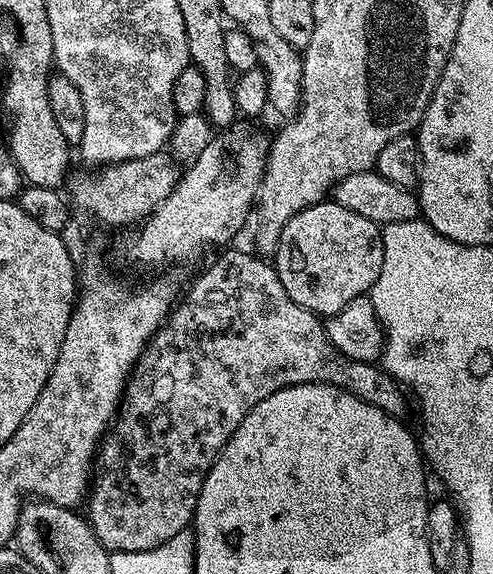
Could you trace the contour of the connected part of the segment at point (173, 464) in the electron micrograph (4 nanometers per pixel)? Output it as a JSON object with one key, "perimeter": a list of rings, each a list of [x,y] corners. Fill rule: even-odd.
{"perimeter":[[[227,251],[224,255],[217,256],[192,281],[191,288],[184,295],[182,292],[181,298],[172,307],[171,314],[168,315],[163,326],[147,343],[147,347],[143,350],[143,356],[139,358],[139,364],[135,366],[134,371],[127,379],[127,386],[123,388],[123,402],[120,403],[119,410],[107,434],[100,442],[97,452],[98,470],[94,472],[89,494],[85,500],[85,508],[87,507],[85,518],[90,523],[97,541],[101,541],[101,545],[108,553],[116,551],[137,553],[138,551],[157,549],[161,545],[165,545],[165,541],[177,537],[177,533],[188,530],[195,518],[195,506],[199,500],[201,485],[215,463],[215,458],[223,452],[223,447],[229,441],[229,437],[241,425],[244,417],[251,412],[253,405],[265,401],[265,397],[269,397],[281,389],[306,383],[324,383],[330,387],[340,387],[342,391],[348,391],[353,397],[371,403],[377,409],[390,415],[399,417],[404,414],[402,411],[405,391],[400,384],[396,383],[395,378],[388,375],[382,366],[375,363],[362,363],[345,357],[345,353],[341,353],[335,348],[333,341],[329,341],[324,320],[320,316],[314,315],[309,309],[297,305],[293,301],[293,297],[289,297],[289,293],[285,293],[285,285],[281,285],[274,266],[266,258],[248,251]]]}

